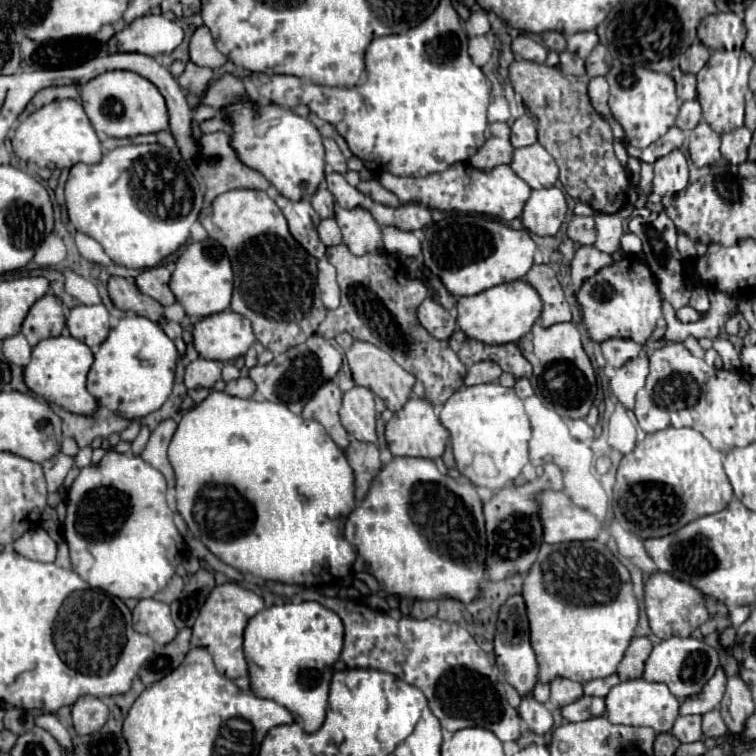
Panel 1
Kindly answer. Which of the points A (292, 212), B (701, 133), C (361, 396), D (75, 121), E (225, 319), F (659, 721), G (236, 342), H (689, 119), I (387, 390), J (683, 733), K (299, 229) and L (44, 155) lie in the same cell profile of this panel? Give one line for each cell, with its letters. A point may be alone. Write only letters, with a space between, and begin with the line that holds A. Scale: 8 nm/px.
A K
B
C
D L
E G
F
H
I
J

